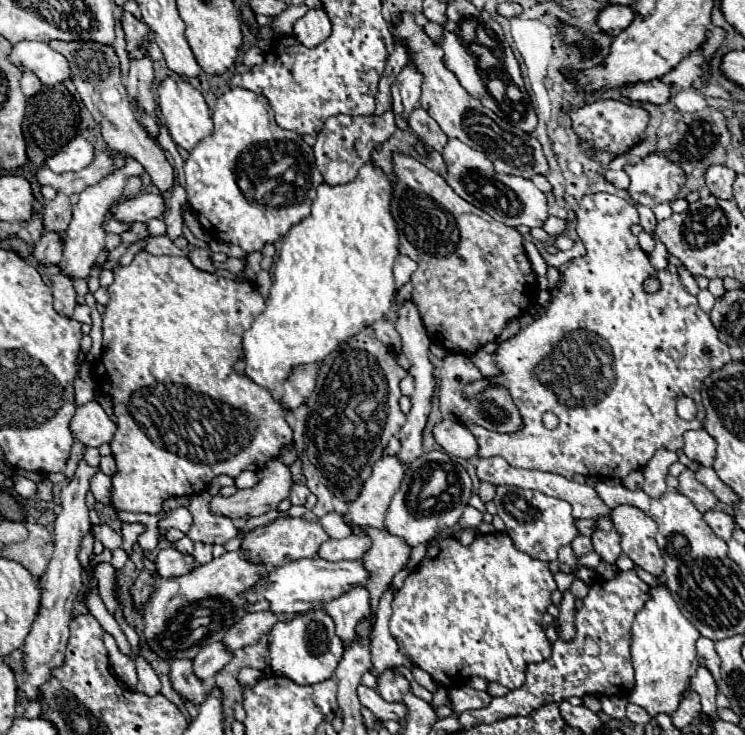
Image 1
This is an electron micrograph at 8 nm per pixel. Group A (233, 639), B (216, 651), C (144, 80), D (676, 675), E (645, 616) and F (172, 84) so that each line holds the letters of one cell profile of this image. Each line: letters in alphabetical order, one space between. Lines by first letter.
A
B
C
D E
F

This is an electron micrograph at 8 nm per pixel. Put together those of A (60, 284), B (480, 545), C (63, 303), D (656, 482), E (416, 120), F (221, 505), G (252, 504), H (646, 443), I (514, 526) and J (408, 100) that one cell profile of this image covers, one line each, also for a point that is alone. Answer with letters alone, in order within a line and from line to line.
A C
B
D
E
F G
H
I
J

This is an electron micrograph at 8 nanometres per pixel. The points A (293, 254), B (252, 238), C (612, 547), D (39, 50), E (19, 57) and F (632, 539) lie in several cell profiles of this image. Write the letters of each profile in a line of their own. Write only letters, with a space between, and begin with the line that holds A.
A
B
C
D E
F

